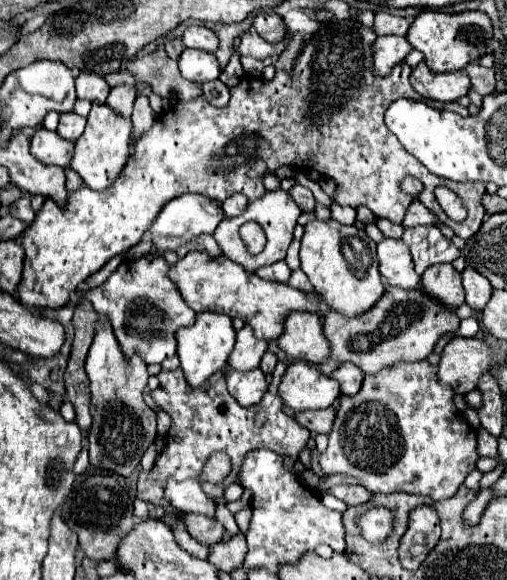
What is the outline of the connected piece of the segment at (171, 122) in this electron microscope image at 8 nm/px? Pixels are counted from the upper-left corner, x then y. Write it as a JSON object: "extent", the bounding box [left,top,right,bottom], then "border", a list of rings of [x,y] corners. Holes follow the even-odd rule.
{"extent":[18,19,486,307],"border":[[[340,19],[322,25],[304,45],[302,53],[294,59],[292,71],[276,71],[272,81],[256,79],[250,83],[250,79],[240,79],[238,85],[230,87],[230,103],[224,109],[212,107],[202,95],[192,101],[180,101],[172,111],[166,111],[156,117],[150,131],[142,133],[138,139],[134,139],[134,149],[124,165],[120,177],[102,191],[94,191],[86,185],[78,187],[76,191],[70,191],[68,203],[60,207],[54,199],[46,199],[42,209],[36,213],[34,223],[22,233],[22,247],[26,251],[24,257],[24,273],[22,281],[18,285],[20,301],[28,307],[62,307],[68,303],[70,293],[86,281],[92,273],[102,269],[112,257],[126,253],[130,247],[134,247],[142,233],[150,227],[150,223],[156,219],[160,209],[174,197],[180,197],[184,193],[202,193],[214,201],[224,201],[226,197],[234,193],[242,193],[248,197],[248,201],[256,201],[266,193],[264,187],[264,175],[258,179],[252,179],[248,171],[256,165],[256,161],[266,163],[266,175],[272,175],[282,165],[300,167],[304,171],[318,171],[320,175],[332,177],[338,183],[338,191],[334,195],[334,201],[340,205],[360,207],[366,205],[376,217],[384,217],[392,223],[402,223],[408,205],[418,199],[424,203],[430,211],[438,215],[438,219],[448,225],[456,235],[462,239],[472,237],[484,219],[484,207],[482,207],[482,195],[486,193],[484,183],[454,183],[450,179],[442,179],[438,175],[430,175],[422,163],[418,163],[400,143],[398,139],[386,129],[384,125],[384,113],[388,105],[396,99],[416,99],[416,91],[410,83],[412,69],[402,61],[398,63],[386,77],[374,75],[372,67],[372,43],[376,39],[376,33],[372,27],[362,25],[358,19]],[[416,177],[422,181],[424,189],[418,197],[412,197],[400,189],[402,179]],[[436,187],[448,187],[452,189],[468,209],[466,221],[452,221],[444,209],[438,205],[434,197]]]}

